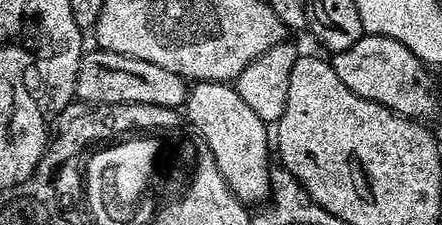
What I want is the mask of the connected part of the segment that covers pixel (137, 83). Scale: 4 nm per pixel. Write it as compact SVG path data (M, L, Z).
M97 47L83 52L82 62L76 75L75 98L87 105L159 105L181 110L186 103L187 78L176 71L168 71L156 63L144 59L132 59L128 55L109 53Z

